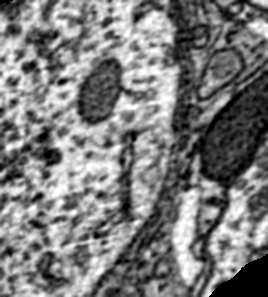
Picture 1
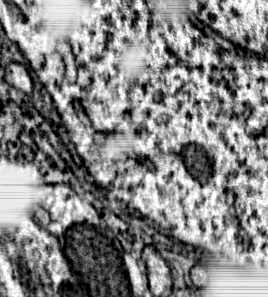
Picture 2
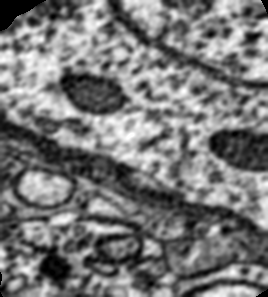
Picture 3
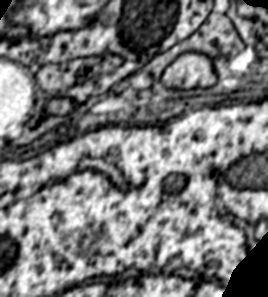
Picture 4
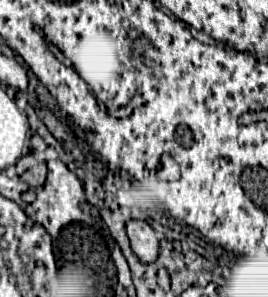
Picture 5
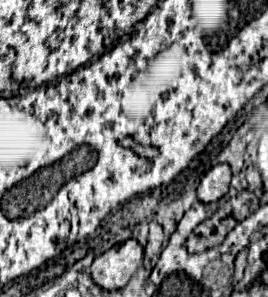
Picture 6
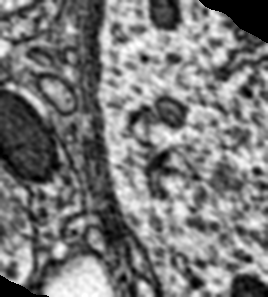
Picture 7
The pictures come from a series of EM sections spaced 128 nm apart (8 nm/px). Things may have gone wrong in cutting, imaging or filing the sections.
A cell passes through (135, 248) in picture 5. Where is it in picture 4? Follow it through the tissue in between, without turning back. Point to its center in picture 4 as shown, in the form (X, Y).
(191, 68)

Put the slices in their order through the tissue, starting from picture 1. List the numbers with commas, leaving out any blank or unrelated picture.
1, 2, 7, 5, 4, 6, 3

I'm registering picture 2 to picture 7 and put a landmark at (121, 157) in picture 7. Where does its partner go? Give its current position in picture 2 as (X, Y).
(132, 181)

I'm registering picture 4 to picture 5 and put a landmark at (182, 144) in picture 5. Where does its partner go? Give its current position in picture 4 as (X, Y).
(176, 174)

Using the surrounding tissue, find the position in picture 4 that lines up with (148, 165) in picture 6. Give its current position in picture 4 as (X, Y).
(120, 148)

